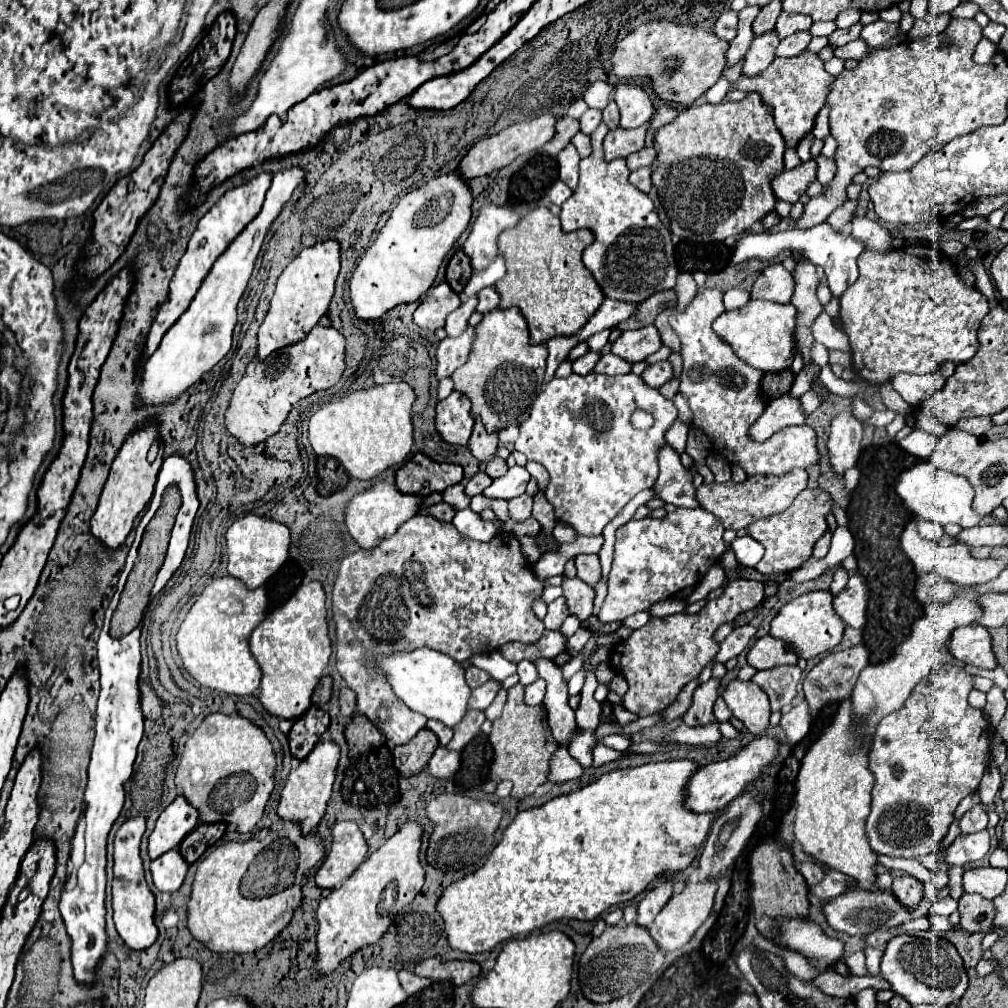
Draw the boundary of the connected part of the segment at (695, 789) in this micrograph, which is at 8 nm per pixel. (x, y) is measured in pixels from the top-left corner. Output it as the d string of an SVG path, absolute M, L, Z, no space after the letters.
M762 736L762 738L756 738L754 742L750 742L746 748L742 748L736 756L698 768L692 774L692 778L688 780L688 786L686 786L688 794L684 798L684 806L698 814L722 812L730 800L734 800L740 792L746 790L748 782L752 782L756 776L760 776L764 772L764 768L772 762L776 752L778 752L778 742L774 738Z

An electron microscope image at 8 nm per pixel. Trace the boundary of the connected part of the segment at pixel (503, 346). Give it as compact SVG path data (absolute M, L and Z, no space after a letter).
M496 308L484 314L476 326L476 344L468 364L452 374L454 390L466 394L472 402L472 414L484 420L488 432L520 424L528 418L530 406L538 396L546 370L546 346L530 344L528 322L518 308Z

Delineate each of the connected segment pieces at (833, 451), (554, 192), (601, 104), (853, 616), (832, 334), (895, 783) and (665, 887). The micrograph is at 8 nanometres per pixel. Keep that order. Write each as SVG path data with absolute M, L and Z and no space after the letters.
M850 410L836 414L828 438L830 464L836 472L842 474L844 470L856 464L860 456L860 442L862 442L862 422Z
M558 180L558 182L556 182L552 188L550 188L550 192L548 192L548 194L550 194L550 202L560 206L564 200L568 200L568 198L570 198L572 190L570 190L570 188L568 188L564 182L560 182L560 180Z
M596 80L584 94L584 102L590 106L590 108L606 108L606 104L610 102L612 98L612 92L614 92L614 86L610 86L608 82L604 80Z
M860 574L850 576L846 590L834 598L836 614L852 628L862 628L866 624L866 604L866 582Z
M822 312L818 320L812 324L812 336L816 342L822 342L828 349L850 352L852 348L848 336L834 326L832 318L826 312Z
M942 664L940 668L932 668L932 672L916 684L898 712L888 714L878 724L870 750L870 770L876 782L872 790L872 810L866 818L866 836L874 852L900 858L914 858L934 852L948 834L958 802L976 792L990 760L992 726L982 710L968 704L970 690L972 678L964 672L964 668Z
M662 876L658 880L658 884L642 898L642 902L638 904L638 918L636 918L636 922L640 926L652 924L656 914L662 910L662 906L672 896L672 886L674 886L674 880L668 878L668 876Z

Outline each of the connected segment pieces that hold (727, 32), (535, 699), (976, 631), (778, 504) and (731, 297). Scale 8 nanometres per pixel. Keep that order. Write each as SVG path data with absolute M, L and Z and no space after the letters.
M728 10L718 16L716 26L714 26L714 34L720 40L732 42L732 38L736 38L736 28L738 28L738 14L734 10Z
M538 678L532 686L526 686L526 704L542 704L544 700L544 694L546 694L546 682L542 678Z
M972 624L968 628L958 628L952 634L948 650L954 658L958 658L966 664L972 664L976 668L984 668L984 670L998 668L998 660L992 650L992 636L990 636L988 628L984 628L980 624Z
M796 468L796 470L788 472L788 476L782 476L782 478L752 476L740 484L734 484L732 480L728 480L724 484L718 484L718 482L702 484L700 488L696 488L696 494L698 494L700 506L708 512L714 512L720 518L720 522L724 524L724 528L740 530L740 528L748 528L750 524L754 524L762 518L784 512L806 486L808 486L808 472Z
M730 290L730 292L724 294L724 306L726 306L726 310L740 308L748 300L750 300L750 294L746 290Z

